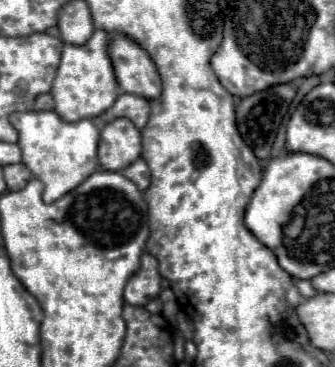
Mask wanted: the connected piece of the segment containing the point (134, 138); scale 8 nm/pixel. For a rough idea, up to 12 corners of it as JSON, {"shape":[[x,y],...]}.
{"shape":[[128,118],[102,126],[100,168],[124,170],[142,150]]}

